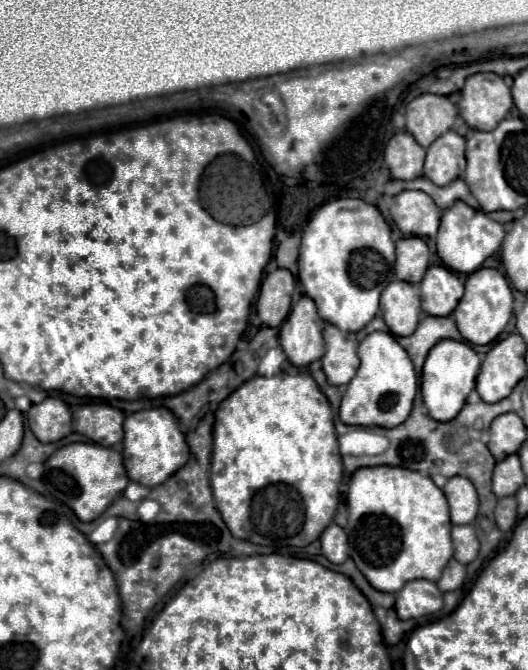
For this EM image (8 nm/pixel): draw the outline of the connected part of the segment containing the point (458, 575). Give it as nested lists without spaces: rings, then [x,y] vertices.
[[[450,559],[438,581],[438,587],[440,587],[440,591],[454,591],[454,589],[462,587],[464,577],[466,577],[466,567],[462,563],[458,563],[456,559]]]

